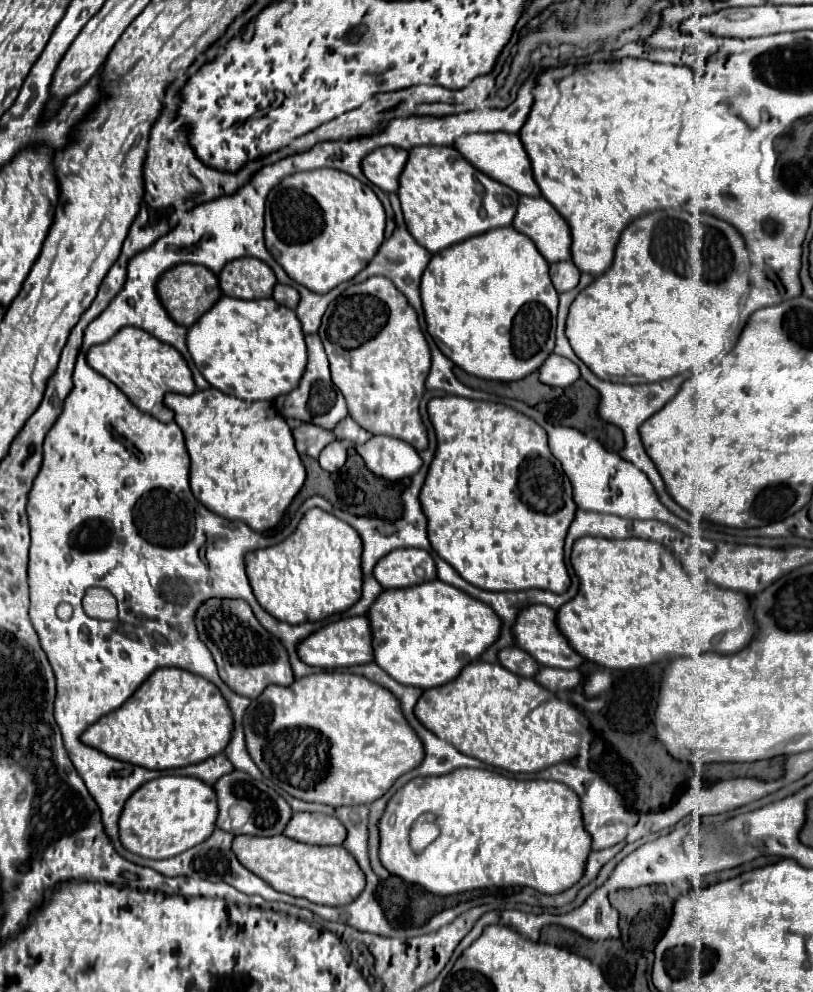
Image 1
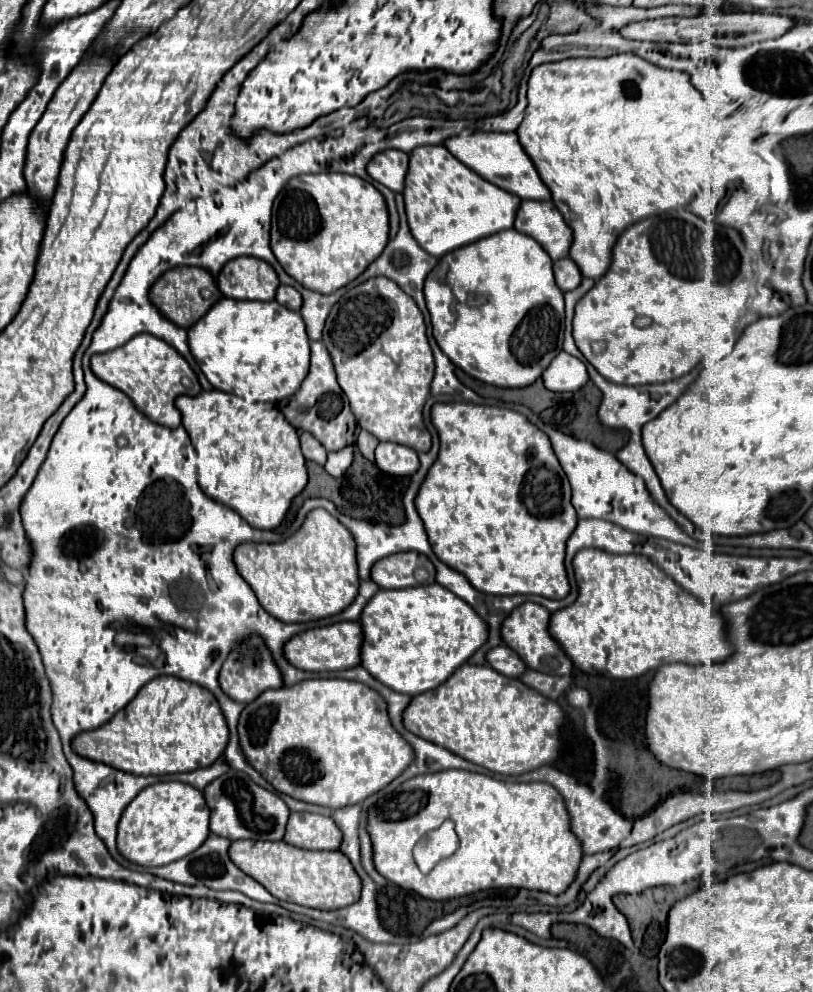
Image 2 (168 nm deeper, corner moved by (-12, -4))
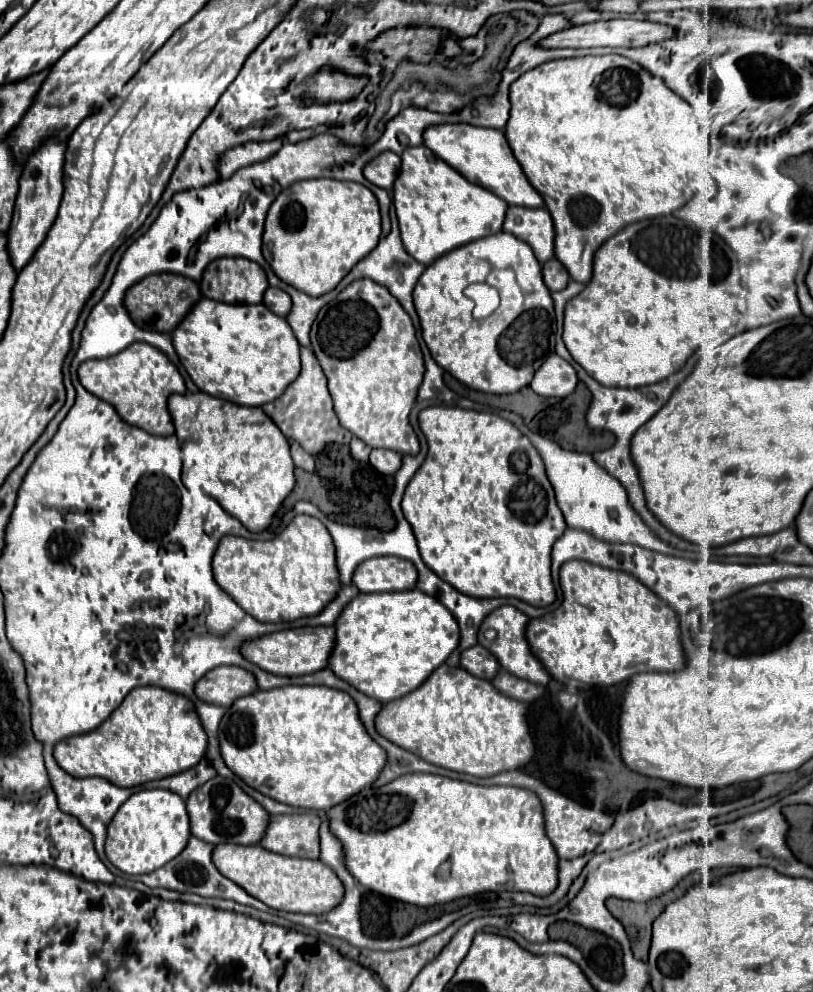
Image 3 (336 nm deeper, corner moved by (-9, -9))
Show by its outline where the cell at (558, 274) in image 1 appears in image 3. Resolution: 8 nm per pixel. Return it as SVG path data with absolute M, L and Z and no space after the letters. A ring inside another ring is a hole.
M551 259L551 261L543 263L543 281L551 291L561 291L569 283L569 273L561 261Z

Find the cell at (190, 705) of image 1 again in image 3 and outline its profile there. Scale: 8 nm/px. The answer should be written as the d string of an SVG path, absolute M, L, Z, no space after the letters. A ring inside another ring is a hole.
M137 687L111 717L91 733L55 745L57 763L73 777L105 777L117 787L135 787L195 767L207 753L207 733L191 699L161 687Z

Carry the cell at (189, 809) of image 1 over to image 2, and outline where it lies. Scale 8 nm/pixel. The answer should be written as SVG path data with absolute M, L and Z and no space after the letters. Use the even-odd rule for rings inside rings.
M156 782L126 806L118 824L118 852L140 866L164 866L194 852L210 834L210 810L200 790L182 782Z

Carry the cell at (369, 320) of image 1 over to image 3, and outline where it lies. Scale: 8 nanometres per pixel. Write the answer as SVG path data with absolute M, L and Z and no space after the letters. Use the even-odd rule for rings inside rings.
M359 279L351 283L337 295L335 301L329 303L325 315L319 315L315 321L315 327L311 329L311 345L329 379L329 391L333 395L341 425L371 447L393 449L403 455L417 455L419 439L409 425L409 413L423 383L425 363L419 341L415 337L413 321L399 305L399 301L389 293L389 289L371 279Z

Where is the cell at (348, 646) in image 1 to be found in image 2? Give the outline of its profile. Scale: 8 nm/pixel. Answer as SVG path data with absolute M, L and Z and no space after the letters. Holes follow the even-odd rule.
M336 622L322 628L310 628L292 636L284 644L284 656L294 668L308 672L326 672L326 670L346 670L360 664L360 646L362 646L362 628L358 622Z

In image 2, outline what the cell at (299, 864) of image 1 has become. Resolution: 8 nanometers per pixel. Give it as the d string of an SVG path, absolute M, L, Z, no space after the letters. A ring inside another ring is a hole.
M234 840L228 848L230 860L250 878L260 882L272 896L318 910L336 910L350 906L360 898L360 878L342 852L314 852L290 846L286 842Z

